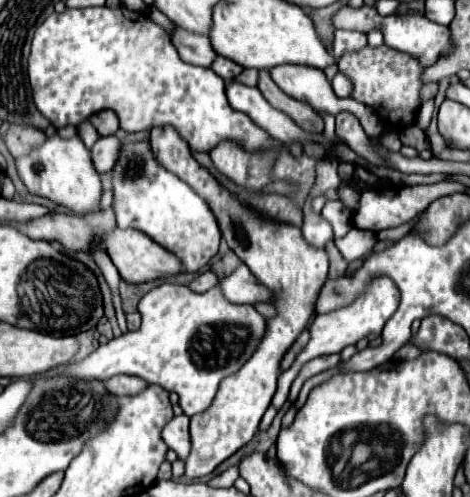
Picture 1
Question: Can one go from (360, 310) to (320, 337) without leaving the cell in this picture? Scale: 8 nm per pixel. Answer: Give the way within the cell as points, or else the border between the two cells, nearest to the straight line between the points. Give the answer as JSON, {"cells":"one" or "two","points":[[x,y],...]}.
{"cells":"one","points":[[343,329]]}

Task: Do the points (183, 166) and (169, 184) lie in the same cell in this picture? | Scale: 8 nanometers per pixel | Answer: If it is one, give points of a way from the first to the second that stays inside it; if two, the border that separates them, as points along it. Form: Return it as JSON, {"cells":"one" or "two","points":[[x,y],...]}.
{"cells":"two","points":[[147,138],[157,163],[167,171],[177,175],[181,181],[188,183],[189,187],[199,197],[207,201],[212,214],[215,215],[222,238]]}

